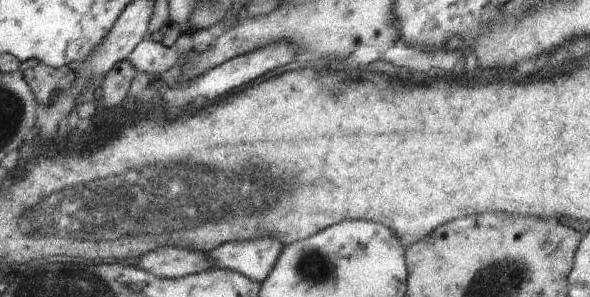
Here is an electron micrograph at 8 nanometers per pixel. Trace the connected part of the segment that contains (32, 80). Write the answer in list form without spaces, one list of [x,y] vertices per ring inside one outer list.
[[[38,63],[23,71],[30,91],[34,91],[41,109],[49,108],[76,81],[76,73],[68,66],[54,68]]]

